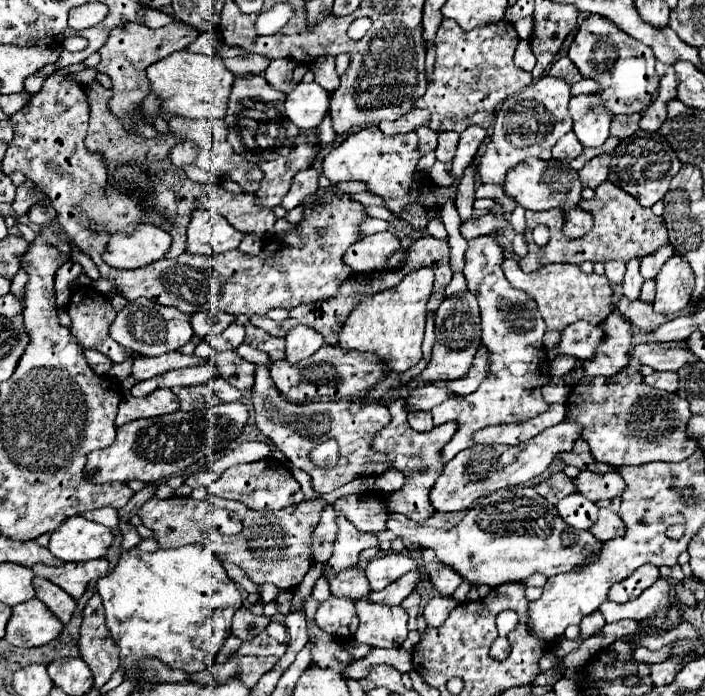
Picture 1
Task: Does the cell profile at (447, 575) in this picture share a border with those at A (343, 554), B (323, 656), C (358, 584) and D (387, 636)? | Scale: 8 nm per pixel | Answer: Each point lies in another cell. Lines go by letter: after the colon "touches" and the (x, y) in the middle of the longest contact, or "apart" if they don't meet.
A: apart
B: apart
C: apart
D: apart

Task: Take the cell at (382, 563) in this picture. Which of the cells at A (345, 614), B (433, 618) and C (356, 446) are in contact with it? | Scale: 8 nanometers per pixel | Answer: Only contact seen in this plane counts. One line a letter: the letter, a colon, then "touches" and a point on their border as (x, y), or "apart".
A: apart
B: apart
C: apart

